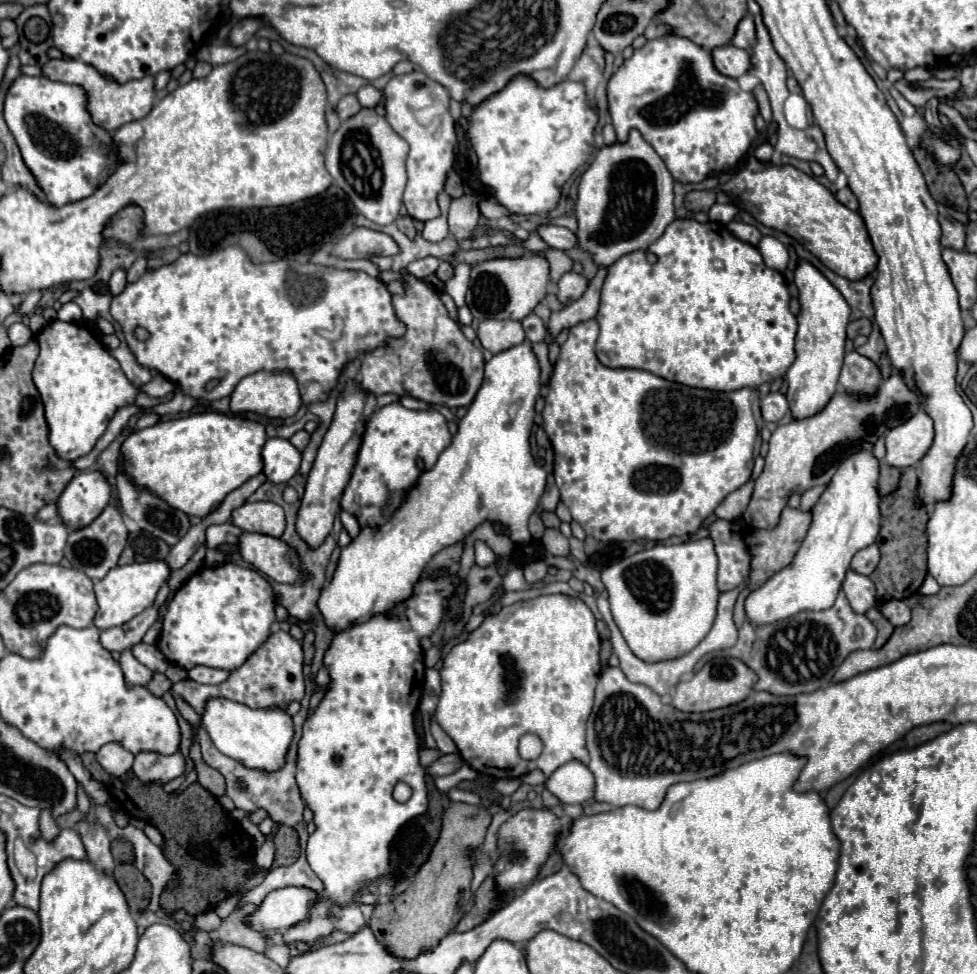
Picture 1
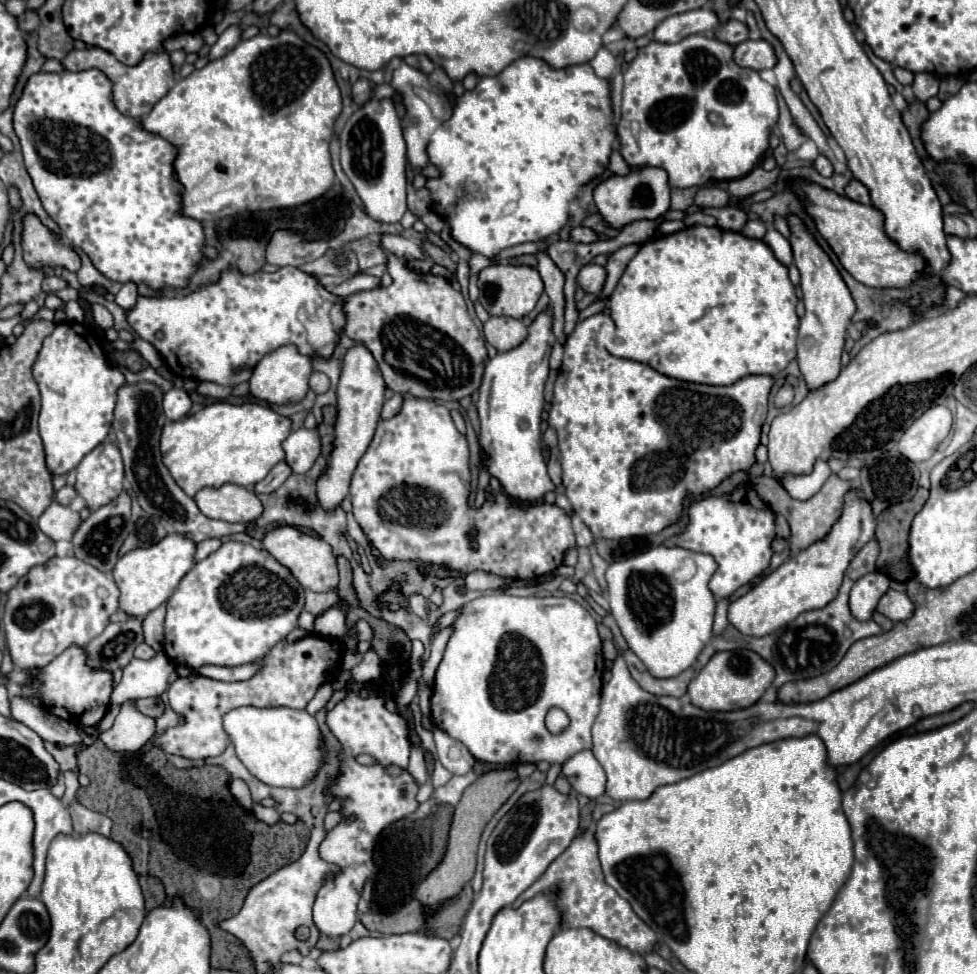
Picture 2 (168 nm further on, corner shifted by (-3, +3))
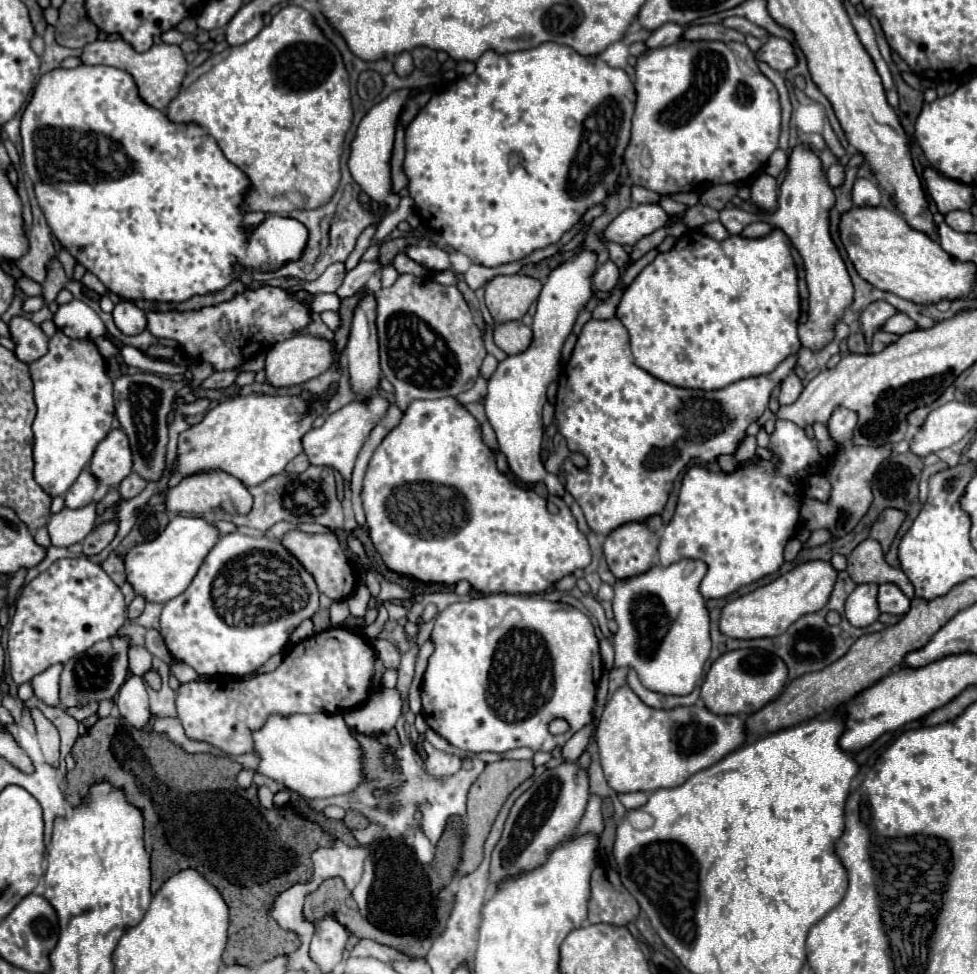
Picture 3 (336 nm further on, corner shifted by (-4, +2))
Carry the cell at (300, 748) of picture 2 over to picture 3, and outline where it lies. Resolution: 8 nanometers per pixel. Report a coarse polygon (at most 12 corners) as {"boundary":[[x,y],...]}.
{"boundary":[[340,713],[270,715],[258,773],[304,799],[350,793],[360,749]]}

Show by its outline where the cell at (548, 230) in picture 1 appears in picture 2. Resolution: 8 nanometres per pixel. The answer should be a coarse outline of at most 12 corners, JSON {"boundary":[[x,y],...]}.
{"boundary":[[571,228],[571,240],[595,242],[591,228]]}

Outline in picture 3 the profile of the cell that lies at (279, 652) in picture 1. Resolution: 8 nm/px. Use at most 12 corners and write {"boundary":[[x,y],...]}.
{"boundary":[[334,627],[272,673],[182,683],[188,739],[236,757],[272,713],[364,703],[374,649]]}

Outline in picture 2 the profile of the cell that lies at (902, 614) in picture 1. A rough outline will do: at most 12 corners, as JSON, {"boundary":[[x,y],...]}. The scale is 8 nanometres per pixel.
{"boundary":[[887,590],[877,610],[901,622],[913,616],[905,592]]}

